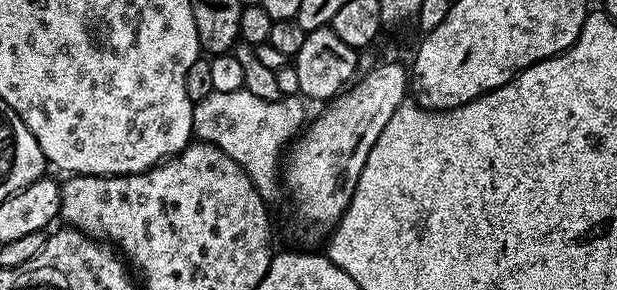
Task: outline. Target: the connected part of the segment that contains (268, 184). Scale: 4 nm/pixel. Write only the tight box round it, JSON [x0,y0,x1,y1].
[193,88,307,202]

